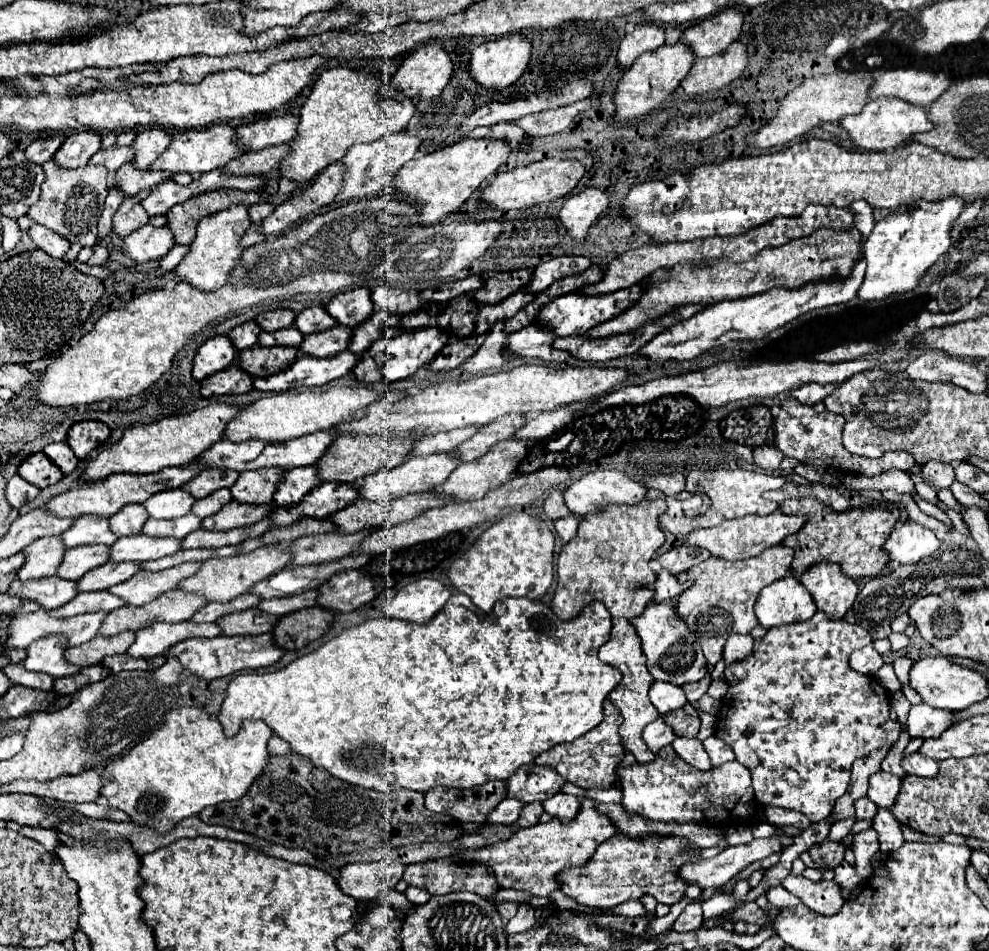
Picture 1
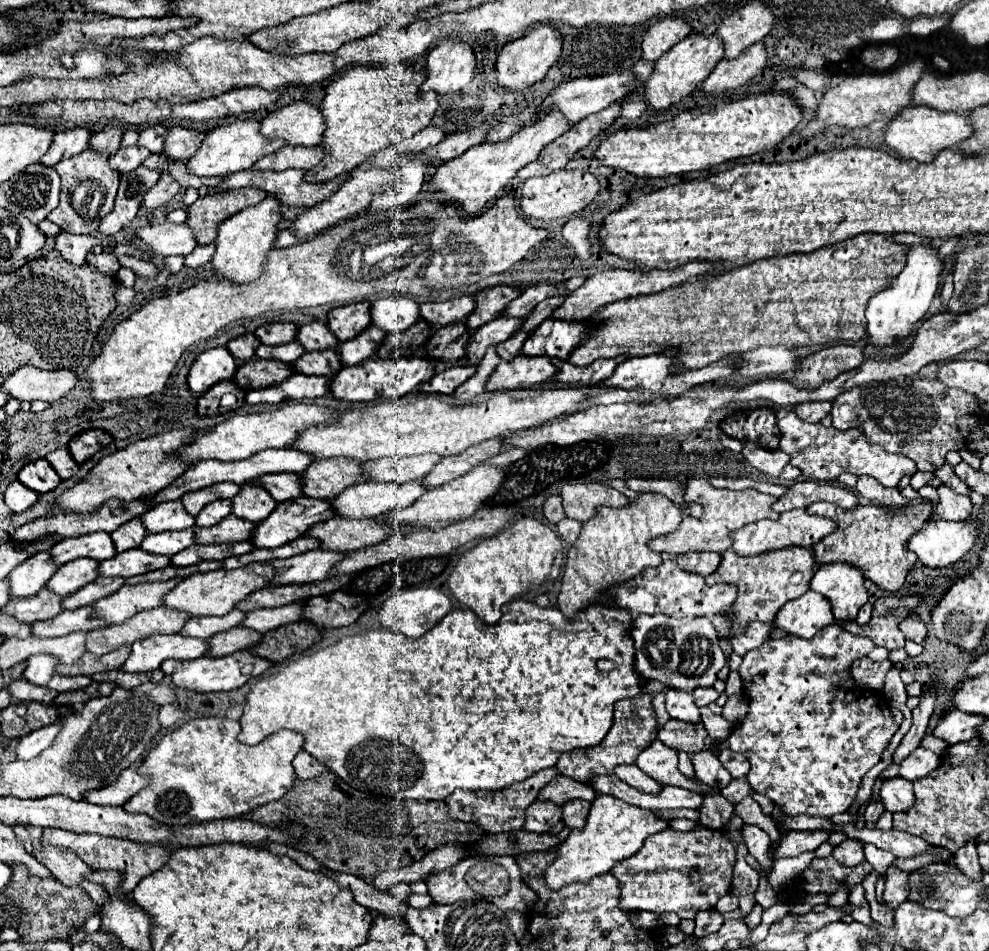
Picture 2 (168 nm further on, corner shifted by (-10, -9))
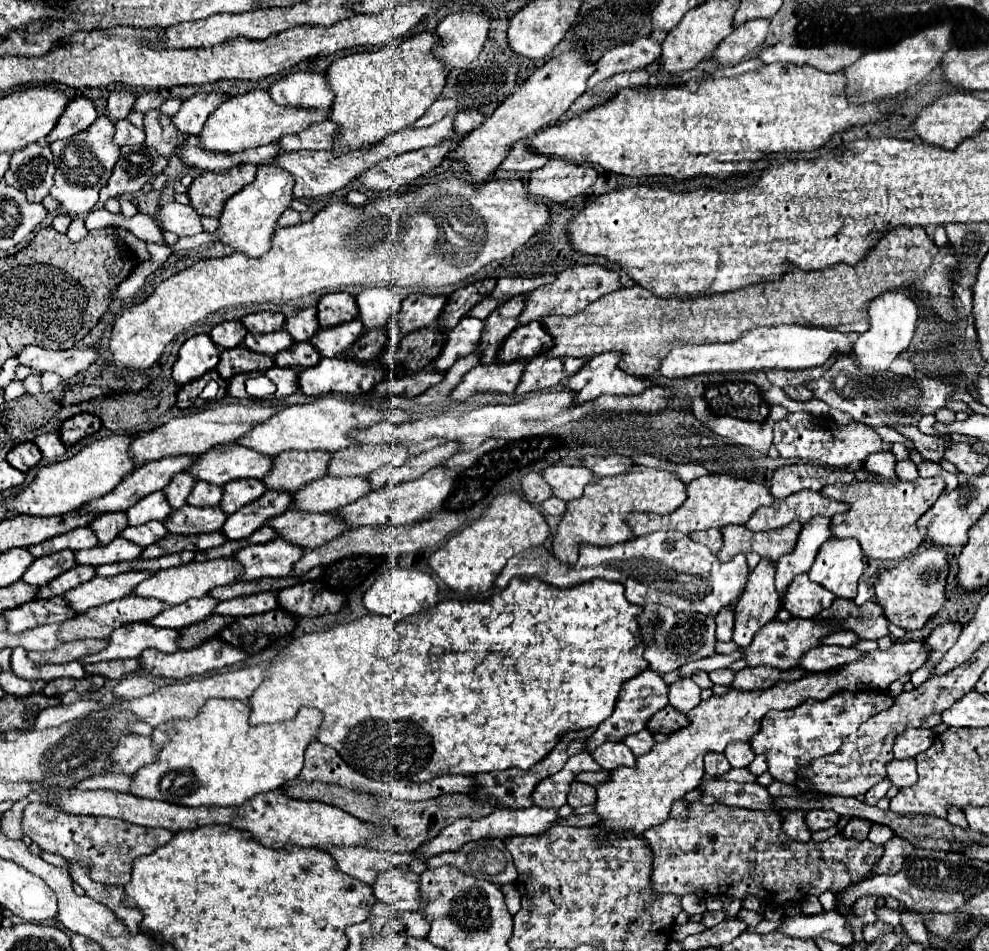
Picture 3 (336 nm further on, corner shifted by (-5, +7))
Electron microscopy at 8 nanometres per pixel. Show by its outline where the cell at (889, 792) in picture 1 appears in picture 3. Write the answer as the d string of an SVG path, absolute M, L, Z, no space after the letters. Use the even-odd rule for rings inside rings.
M907 758L907 760L893 760L887 766L887 776L889 780L899 786L913 786L917 780L917 768L915 768L915 758Z

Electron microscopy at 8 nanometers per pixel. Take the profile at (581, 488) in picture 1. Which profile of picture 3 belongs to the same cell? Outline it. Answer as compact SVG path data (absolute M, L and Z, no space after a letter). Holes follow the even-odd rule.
M565 464L549 466L541 472L541 476L551 486L553 496L565 502L579 498L583 494L583 488L595 478L591 470L587 470L585 466L565 466Z

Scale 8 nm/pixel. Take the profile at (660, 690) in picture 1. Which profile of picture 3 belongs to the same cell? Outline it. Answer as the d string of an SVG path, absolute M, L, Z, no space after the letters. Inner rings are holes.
M683 678L669 686L669 704L675 710L687 714L699 702L701 702L701 688L691 678Z

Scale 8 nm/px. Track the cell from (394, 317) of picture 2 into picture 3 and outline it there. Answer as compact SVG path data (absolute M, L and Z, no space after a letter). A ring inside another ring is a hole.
M367 288L357 298L359 318L363 320L365 330L383 328L397 314L403 296L395 288Z

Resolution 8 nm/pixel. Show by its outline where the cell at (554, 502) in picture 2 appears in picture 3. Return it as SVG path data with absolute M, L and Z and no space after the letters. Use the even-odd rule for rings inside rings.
M529 472L521 478L521 488L523 488L523 494L525 494L525 500L531 502L531 504L541 504L543 500L547 500L551 496L551 488L549 484L543 482L541 474L537 472Z

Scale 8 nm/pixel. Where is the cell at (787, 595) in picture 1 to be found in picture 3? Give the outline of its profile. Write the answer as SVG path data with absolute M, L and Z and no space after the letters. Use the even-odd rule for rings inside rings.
M799 574L785 594L783 608L797 618L815 618L821 610L827 610L833 600L835 596L829 590L811 582L807 574Z

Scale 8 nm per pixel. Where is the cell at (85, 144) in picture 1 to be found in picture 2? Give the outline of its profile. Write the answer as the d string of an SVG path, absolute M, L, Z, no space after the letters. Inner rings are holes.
M104 128L102 132L94 132L90 136L88 150L98 152L102 156L112 156L120 148L122 134L124 134L124 130L120 130L120 128Z

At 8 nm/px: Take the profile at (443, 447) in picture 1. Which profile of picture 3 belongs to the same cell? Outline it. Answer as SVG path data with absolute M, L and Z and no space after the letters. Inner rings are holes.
M359 444L351 448L343 448L333 454L327 466L329 476L345 478L345 476L369 476L375 468L385 464L401 466L409 458L403 446L387 446L387 444Z

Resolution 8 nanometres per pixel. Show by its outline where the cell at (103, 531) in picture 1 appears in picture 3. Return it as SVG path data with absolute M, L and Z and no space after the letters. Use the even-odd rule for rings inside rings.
M85 526L85 528L75 528L63 536L55 536L51 540L45 540L43 544L29 548L29 552L35 558L41 558L41 556L49 556L59 550L81 550L81 548L93 548L93 546L97 546L97 538L95 538L93 530Z

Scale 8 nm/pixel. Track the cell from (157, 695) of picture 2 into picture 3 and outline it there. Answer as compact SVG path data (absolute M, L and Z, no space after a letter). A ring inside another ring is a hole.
M131 674L131 676L125 676L125 678L113 688L113 694L119 696L119 698L125 698L125 700L133 700L133 698L151 694L153 690L155 690L155 684L151 682L149 676Z

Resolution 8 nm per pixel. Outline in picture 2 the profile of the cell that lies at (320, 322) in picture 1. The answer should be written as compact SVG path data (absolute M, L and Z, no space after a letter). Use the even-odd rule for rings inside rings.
M312 320L304 326L298 328L298 336L296 340L308 350L322 350L322 348L336 348L340 342L336 340L336 336L330 332L330 328L326 326L326 322L322 320Z

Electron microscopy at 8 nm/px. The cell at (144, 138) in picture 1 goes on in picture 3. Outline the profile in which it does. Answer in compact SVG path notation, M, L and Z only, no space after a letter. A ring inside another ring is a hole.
M219 92L195 94L183 102L181 110L173 116L173 124L177 126L177 130L181 134L197 136L197 134L201 134L201 128L207 122L207 118L211 116L211 112L217 110L217 106L225 100L227 100L227 96L219 94Z

